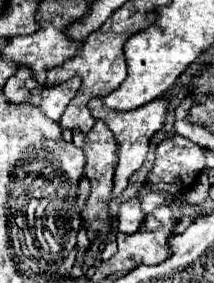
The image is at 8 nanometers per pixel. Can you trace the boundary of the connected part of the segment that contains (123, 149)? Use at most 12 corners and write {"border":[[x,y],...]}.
{"border":[[166,98],[122,114],[112,196],[142,166]]}

